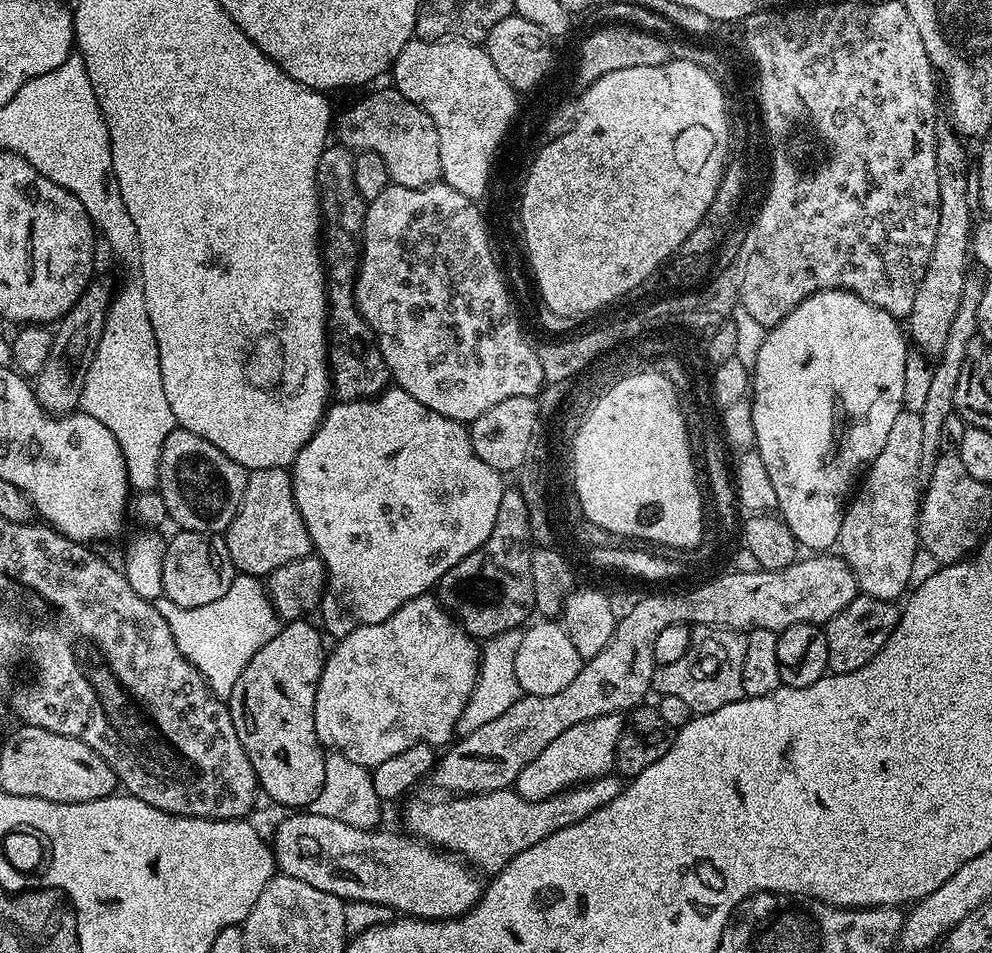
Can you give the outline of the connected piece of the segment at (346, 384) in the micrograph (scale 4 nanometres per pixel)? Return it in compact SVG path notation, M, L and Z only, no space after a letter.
M336 300L336 312L328 312L330 321L330 347L328 370L332 378L332 391L337 401L370 400L379 396L390 384L390 373L382 358L376 333L360 316L357 308L348 308L348 300Z

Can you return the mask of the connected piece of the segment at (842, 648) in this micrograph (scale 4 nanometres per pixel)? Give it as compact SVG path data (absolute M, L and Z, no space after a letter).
M858 594L834 618L829 620L824 633L826 634L826 646L828 647L828 666L833 673L853 672L878 654L882 646L891 638L892 631L898 626L901 609L891 600L879 600L873 596Z

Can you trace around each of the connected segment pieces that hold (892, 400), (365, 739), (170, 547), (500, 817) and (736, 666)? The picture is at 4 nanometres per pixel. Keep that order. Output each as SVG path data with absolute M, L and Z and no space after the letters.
M827 288L813 296L807 296L797 308L786 314L786 318L782 318L782 322L767 329L767 336L754 361L754 375L750 380L750 403L756 436L754 448L759 452L762 462L766 462L766 474L770 474L770 483L774 485L779 515L785 526L794 534L797 545L804 547L805 544L808 550L828 550L831 549L828 548L831 544L833 547L839 541L846 497L857 487L866 466L872 464L874 458L878 458L882 446L886 446L886 437L890 435L894 418L898 418L898 414L904 408L904 375L907 372L910 344L901 325L899 328L896 324L899 324L897 317L886 314L886 310L858 298L852 292L843 292L840 288Z
M425 594L408 600L398 610L394 610L394 614L390 614L390 618L386 618L382 622L364 624L360 628L348 632L345 636L339 637L335 644L336 649L333 652L331 649L327 653L324 669L316 687L316 701L314 702L314 726L321 745L325 749L341 752L343 756L350 758L350 762L358 762L363 768L371 770L377 764L386 762L386 758L394 758L398 754L402 754L402 750L410 750L410 746L419 744L441 746L440 744L447 745L453 739L458 718L464 713L464 708L476 685L476 678L480 674L481 649L478 647L477 641L464 631L464 626L459 619L449 612L435 595Z
M183 530L175 534L177 536L173 540L169 539L164 549L162 562L164 596L180 608L210 606L210 602L218 602L218 598L222 598L222 594L230 590L234 579L234 569L223 535Z
M609 774L599 776L597 780L587 781L575 788L568 788L565 792L554 794L542 802L530 802L518 795L512 788L503 788L497 792L456 794L451 798L440 798L444 800L412 800L404 808L404 824L409 828L405 829L415 839L422 840L437 850L463 858L473 869L479 870L481 873L495 874L501 872L518 854L522 854L522 850L530 850L530 846L542 842L542 838L550 838L550 834L554 834L574 822L582 822L582 818L586 818L590 814L594 814L594 810L606 806L606 802L618 798L621 790L621 777Z
M717 624L695 625L686 654L682 654L678 662L659 665L653 671L651 691L660 696L682 698L693 714L713 712L722 706L730 706L730 702L738 702L744 696L742 666L747 641L747 635L735 628L720 628Z

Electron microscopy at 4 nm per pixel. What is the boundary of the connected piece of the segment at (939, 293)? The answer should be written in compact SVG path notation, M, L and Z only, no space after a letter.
M937 123L936 165L938 166L938 198L940 199L938 238L934 238L934 250L930 254L926 274L918 286L918 294L914 296L914 310L910 310L906 318L906 332L911 343L915 347L917 344L921 348L919 351L928 358L939 357L940 351L946 346L950 326L954 323L954 314L958 314L958 306L962 302L962 290L966 279L964 271L968 268L968 260L970 264L974 200L973 197L972 200L968 197L970 164L968 168L968 156L960 143L962 143L961 137L951 123Z

